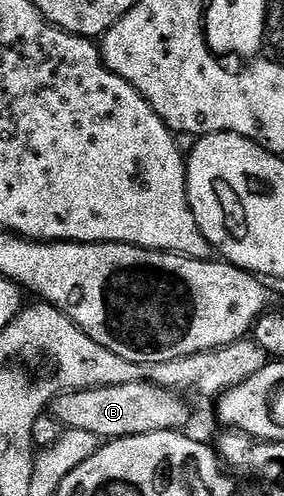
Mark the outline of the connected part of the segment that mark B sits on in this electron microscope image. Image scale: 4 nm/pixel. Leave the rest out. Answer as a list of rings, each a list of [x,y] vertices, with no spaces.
[[[124,383],[110,387],[88,387],[82,391],[65,391],[51,402],[53,420],[62,428],[82,430],[96,435],[98,440],[128,439],[134,435],[146,435],[152,431],[181,431],[189,423],[189,407],[176,391],[156,387],[153,383]]]

